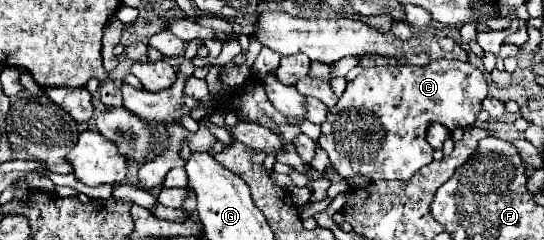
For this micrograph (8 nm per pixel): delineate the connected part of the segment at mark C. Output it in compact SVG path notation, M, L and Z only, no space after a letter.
M436 59L424 67L416 65L376 65L360 73L348 83L344 95L338 99L336 107L328 111L328 121L322 125L322 135L318 143L330 157L332 169L348 179L352 175L366 175L368 179L398 179L408 181L414 173L432 161L432 147L426 141L426 129L430 121L440 121L448 129L466 127L476 121L482 109L482 99L488 93L486 77L470 63Z

